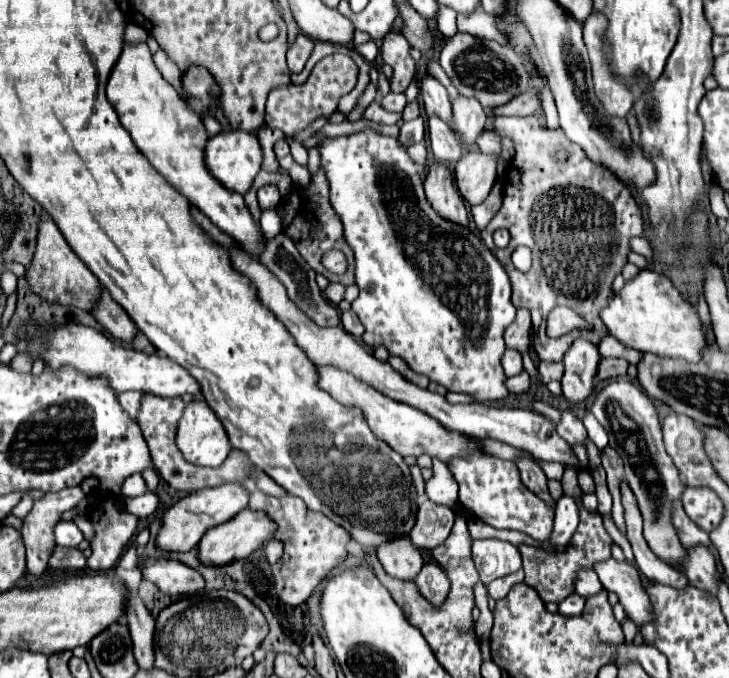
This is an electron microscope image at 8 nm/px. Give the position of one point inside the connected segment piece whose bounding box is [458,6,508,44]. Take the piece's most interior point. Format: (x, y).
(478, 23)

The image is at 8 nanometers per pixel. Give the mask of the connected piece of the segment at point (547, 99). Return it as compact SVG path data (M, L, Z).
M546 85L542 89L541 100L542 100L542 109L544 111L546 118L546 126L549 128L558 128L559 116L553 95L548 85Z

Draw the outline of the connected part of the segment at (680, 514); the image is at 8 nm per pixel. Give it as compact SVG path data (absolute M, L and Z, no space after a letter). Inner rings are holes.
M676 502L674 526L676 526L678 536L680 536L680 542L682 542L682 546L686 550L696 548L696 546L710 546L708 534L688 518L688 514L682 510L682 504L680 502Z

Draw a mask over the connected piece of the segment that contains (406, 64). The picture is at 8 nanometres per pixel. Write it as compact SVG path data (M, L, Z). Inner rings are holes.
M388 32L382 42L382 60L394 68L392 92L404 92L414 78L414 60L410 56L410 44L400 32Z

